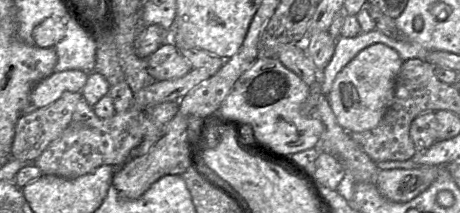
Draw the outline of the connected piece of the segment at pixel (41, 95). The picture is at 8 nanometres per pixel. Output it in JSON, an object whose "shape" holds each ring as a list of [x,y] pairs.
{"shape":[[[76,69],[53,72],[33,87],[29,106],[45,107],[58,100],[65,92],[81,92],[87,78],[88,73]]]}

